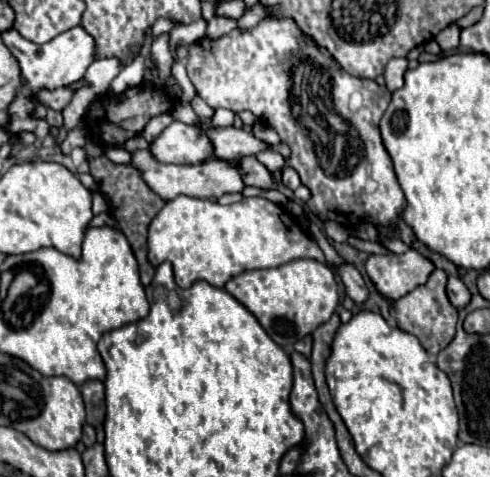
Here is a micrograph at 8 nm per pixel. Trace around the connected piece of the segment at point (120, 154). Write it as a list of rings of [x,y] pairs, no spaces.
[[[113,148],[105,153],[108,159],[116,164],[129,164],[131,153],[124,148]]]

